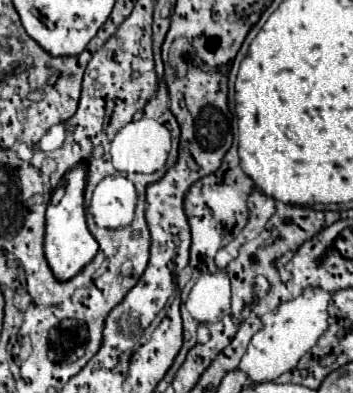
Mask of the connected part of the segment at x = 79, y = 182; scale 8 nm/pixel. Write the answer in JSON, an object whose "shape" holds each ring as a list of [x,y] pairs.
{"shape":[[[79,162],[77,166],[73,166],[65,174],[65,180],[67,180],[67,188],[65,188],[65,196],[61,198],[61,202],[57,206],[53,204],[47,206],[47,228],[45,228],[45,254],[47,254],[53,274],[59,280],[73,278],[83,266],[87,266],[93,260],[93,256],[99,250],[99,244],[89,232],[87,222],[85,222],[87,162]]]}

